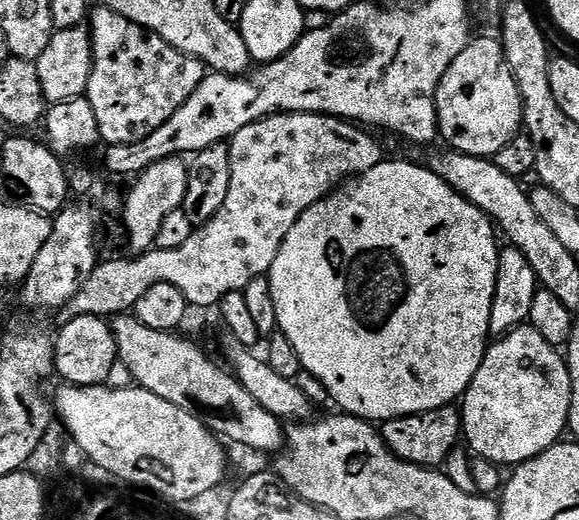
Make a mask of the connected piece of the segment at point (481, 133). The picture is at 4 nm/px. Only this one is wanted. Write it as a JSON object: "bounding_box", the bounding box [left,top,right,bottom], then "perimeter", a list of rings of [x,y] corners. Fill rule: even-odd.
{"bounding_box":[435,37,524,159],"perimeter":[[[472,37],[457,60],[449,64],[435,93],[438,137],[444,138],[448,147],[471,157],[494,159],[520,133],[524,105],[524,95],[518,92],[502,41],[498,37]]]}

